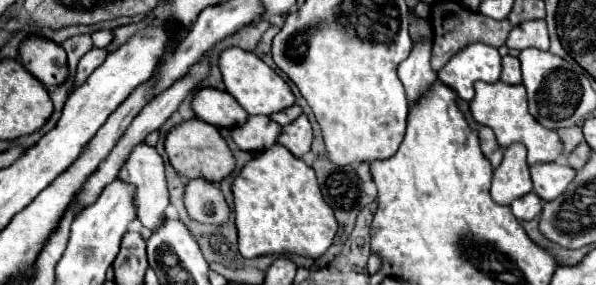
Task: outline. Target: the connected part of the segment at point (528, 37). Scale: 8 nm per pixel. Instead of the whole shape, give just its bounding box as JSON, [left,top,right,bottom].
[507,21,549,51]

